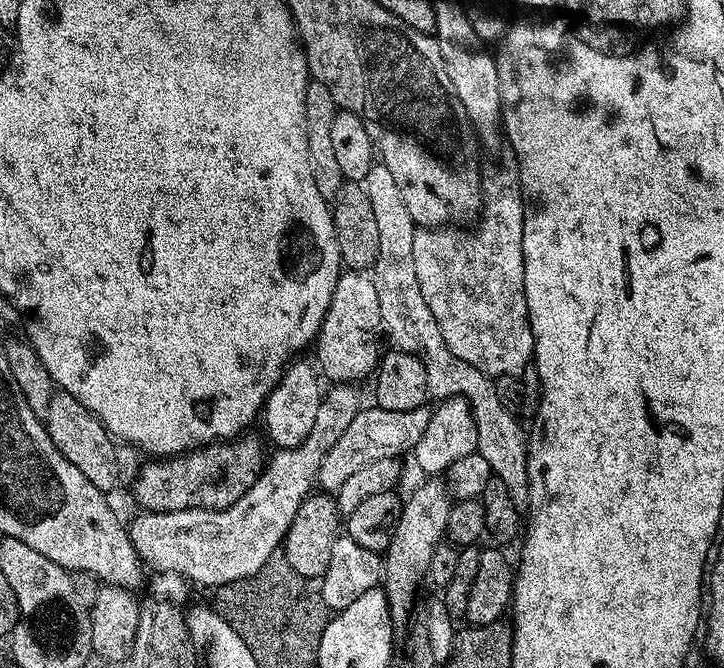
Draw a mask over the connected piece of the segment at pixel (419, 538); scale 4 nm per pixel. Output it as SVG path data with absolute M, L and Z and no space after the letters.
M428 478L425 484L420 484L412 493L409 494L408 500L403 501L400 509L400 517L396 523L396 528L392 531L392 541L388 547L386 555L383 557L382 587L392 615L393 625L400 626L408 620L408 611L412 608L412 603L416 600L416 591L420 588L420 579L425 579L430 558L434 550L441 544L446 536L446 518L450 518L450 510L454 503L450 495L450 489L443 479Z

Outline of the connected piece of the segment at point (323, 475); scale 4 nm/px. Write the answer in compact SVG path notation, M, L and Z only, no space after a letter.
M424 405L410 411L386 411L375 406L363 407L342 437L338 438L330 453L326 454L319 466L317 485L326 492L335 492L355 471L369 462L384 457L399 457L414 450L429 425L431 409Z

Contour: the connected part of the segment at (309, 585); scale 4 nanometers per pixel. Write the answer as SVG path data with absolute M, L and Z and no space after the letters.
M283 558L270 559L256 574L221 588L225 619L240 638L248 636L246 646L270 636L322 635L332 612L320 593L320 581L298 575Z

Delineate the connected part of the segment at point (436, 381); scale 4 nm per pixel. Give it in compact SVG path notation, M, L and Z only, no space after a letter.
M383 162L373 163L372 169L362 181L366 194L370 194L370 206L374 210L374 222L378 226L378 258L370 269L374 290L378 290L378 306L383 331L402 352L413 352L424 361L428 375L428 395L437 401L449 396L463 396L476 419L478 446L476 451L486 462L490 462L493 477L506 486L508 496L518 506L528 502L528 436L515 420L513 413L502 406L493 384L493 377L487 376L478 366L470 366L458 358L442 338L442 330L422 298L418 286L418 274L414 274L414 234L418 225L410 218L406 202L402 202L402 190L394 182L394 174L386 170Z

